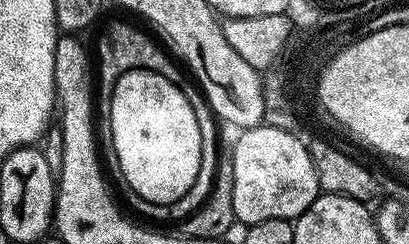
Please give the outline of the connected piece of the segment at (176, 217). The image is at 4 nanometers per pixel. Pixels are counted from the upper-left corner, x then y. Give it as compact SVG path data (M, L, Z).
M128 22L125 28L116 28L116 40L128 40L128 48L132 48L132 60L136 60L136 64L143 64L146 70L161 72L163 76L170 78L170 82L174 82L174 86L178 86L178 90L182 90L182 94L186 94L186 102L190 102L190 106L194 110L194 118L198 121L198 134L202 134L202 162L198 166L198 178L194 178L194 186L190 186L190 190L186 190L186 194L182 194L182 198L178 198L172 204L155 204L152 208L144 208L140 215L144 218L179 222L204 203L204 199L210 194L212 183L216 180L216 165L218 163L216 124L218 125L218 117L199 87L191 79L184 80L185 73L183 71L180 73L176 69L177 61L171 55L168 57L146 33L139 32L135 23Z

